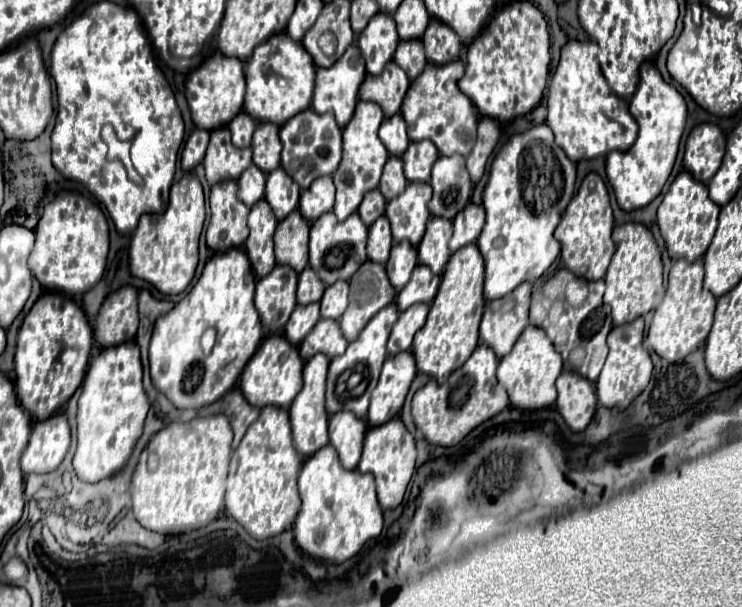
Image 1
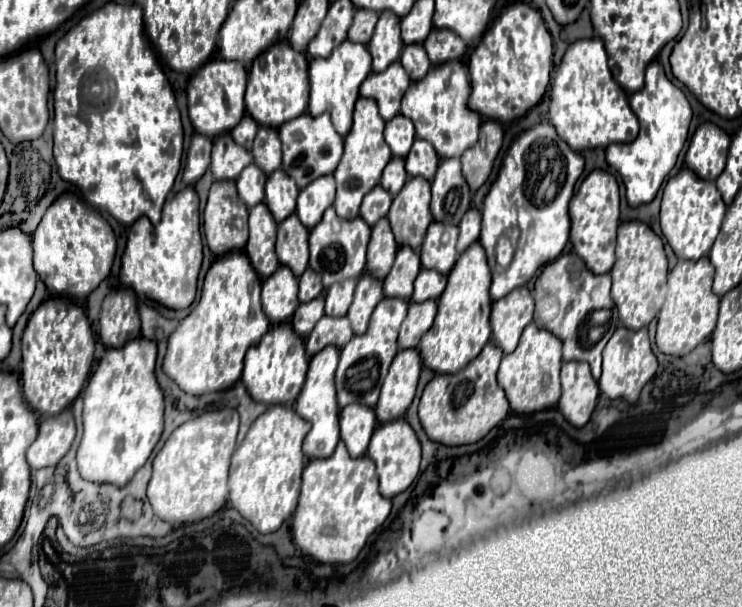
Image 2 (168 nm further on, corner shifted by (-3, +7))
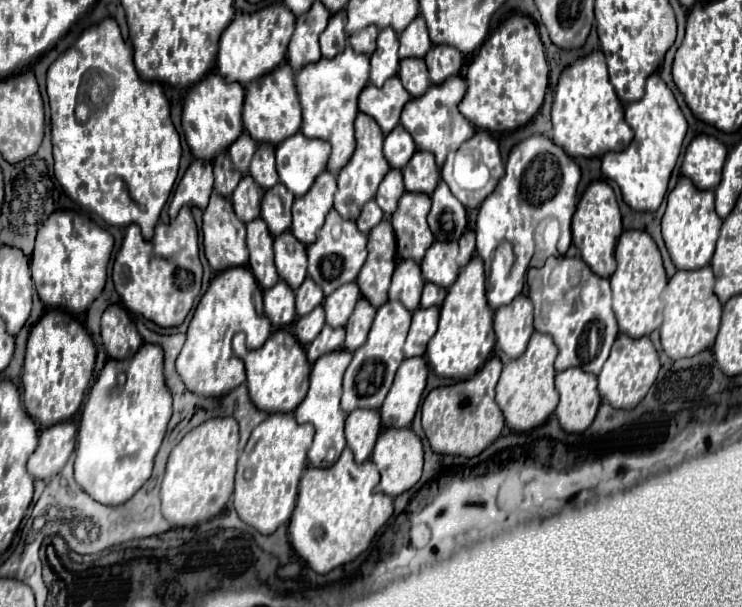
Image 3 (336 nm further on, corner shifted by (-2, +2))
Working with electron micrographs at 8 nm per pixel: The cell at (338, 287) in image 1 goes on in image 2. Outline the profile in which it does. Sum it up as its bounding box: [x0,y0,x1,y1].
[326,278,356,316]

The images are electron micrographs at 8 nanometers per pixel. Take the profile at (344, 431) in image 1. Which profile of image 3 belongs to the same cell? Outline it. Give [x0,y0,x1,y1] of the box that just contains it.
[345,409,381,463]

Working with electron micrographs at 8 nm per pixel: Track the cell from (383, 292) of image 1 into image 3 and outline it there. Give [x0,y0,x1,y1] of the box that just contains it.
[345,297,375,351]

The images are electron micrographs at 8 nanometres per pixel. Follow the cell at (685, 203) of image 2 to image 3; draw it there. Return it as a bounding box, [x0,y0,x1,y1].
[661,177,723,269]

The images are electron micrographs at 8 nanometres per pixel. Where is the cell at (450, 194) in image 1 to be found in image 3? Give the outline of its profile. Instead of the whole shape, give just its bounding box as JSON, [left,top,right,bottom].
[427,181,467,241]

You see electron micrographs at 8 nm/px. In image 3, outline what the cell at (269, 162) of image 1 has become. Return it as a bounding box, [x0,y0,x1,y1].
[249,143,279,189]

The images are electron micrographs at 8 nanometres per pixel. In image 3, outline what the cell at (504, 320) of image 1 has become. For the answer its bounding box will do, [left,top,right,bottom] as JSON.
[495,295,533,359]

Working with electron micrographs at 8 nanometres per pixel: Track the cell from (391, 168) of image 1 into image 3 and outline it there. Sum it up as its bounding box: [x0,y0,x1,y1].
[375,169,405,217]

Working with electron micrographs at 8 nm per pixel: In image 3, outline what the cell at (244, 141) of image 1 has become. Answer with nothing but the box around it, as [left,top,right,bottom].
[229,133,257,175]

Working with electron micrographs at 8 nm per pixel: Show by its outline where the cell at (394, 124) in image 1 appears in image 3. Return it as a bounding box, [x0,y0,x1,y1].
[383,125,417,169]

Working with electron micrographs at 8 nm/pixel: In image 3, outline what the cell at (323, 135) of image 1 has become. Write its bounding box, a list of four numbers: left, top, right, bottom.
[277,133,331,197]

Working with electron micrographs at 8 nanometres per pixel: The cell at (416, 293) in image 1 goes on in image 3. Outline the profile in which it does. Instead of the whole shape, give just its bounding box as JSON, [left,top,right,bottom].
[421,283,447,307]

